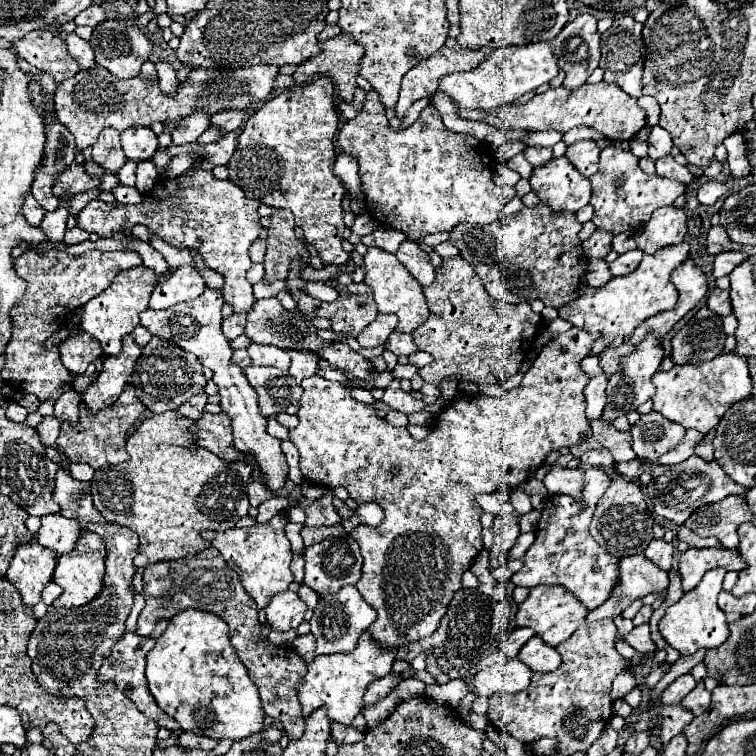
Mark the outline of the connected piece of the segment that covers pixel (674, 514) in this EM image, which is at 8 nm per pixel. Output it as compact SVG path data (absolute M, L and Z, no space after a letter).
M692 455L686 461L676 463L676 465L658 465L658 467L648 465L646 469L652 473L652 479L650 479L648 487L646 487L652 509L660 517L664 517L664 519L668 519L668 521L672 521L676 525L682 525L688 519L688 515L700 505L722 501L728 495L746 497L746 493L748 493L748 489L744 489L738 483L734 483L732 479L728 479L728 475L720 467L720 463L704 461L698 455Z

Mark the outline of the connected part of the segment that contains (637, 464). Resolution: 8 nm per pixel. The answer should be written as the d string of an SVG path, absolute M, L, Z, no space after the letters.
M634 459L634 461L626 461L626 463L618 463L616 471L618 471L622 477L634 481L634 479L638 479L638 477L642 475L642 461Z

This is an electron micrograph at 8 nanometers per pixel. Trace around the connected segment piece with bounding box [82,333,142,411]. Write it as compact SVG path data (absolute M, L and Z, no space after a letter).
M128 333L122 339L122 351L114 357L106 357L102 371L90 383L90 387L82 393L82 401L88 405L90 411L100 411L112 405L134 371L134 363L140 357L142 347L134 341L134 335Z

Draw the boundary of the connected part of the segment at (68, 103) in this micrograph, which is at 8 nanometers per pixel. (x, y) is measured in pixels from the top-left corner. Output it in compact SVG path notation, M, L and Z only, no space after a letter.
M104 67L82 69L74 77L62 81L54 93L54 105L58 119L72 131L76 137L76 147L84 149L96 143L100 131L104 127L114 127L124 131L128 127L150 127L160 121L176 121L192 115L194 111L202 111L206 115L214 115L228 109L250 109L264 101L272 93L274 77L278 75L278 67L244 67L244 69L204 69L194 67L186 81L178 83L172 95L160 89L158 79L150 81L140 75L132 79L118 79Z

